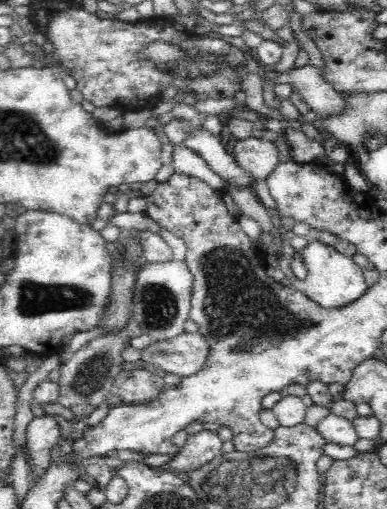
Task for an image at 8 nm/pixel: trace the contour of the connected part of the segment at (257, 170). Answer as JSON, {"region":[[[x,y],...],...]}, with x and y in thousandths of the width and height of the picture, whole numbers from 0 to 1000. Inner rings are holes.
{"region":[[[641,273],[610,277],[605,314],[654,350],[687,354],[698,338],[724,320],[721,295],[703,277]]]}

